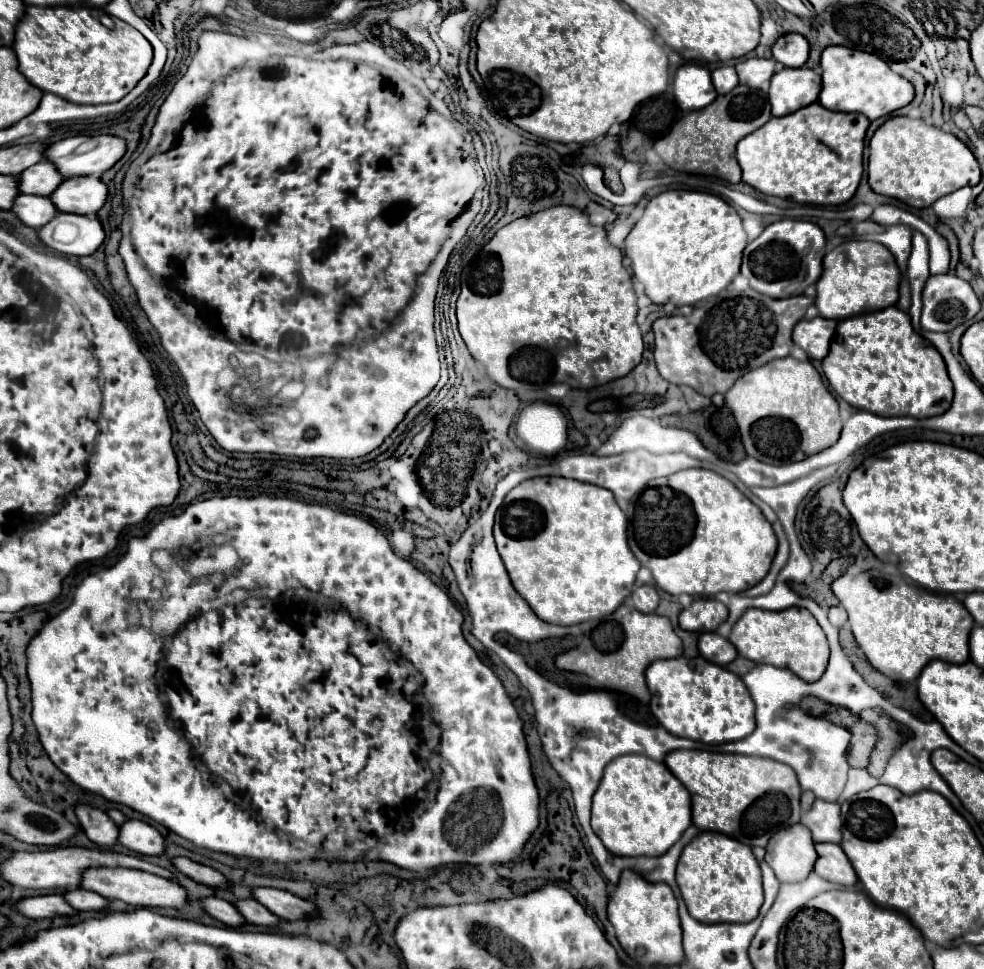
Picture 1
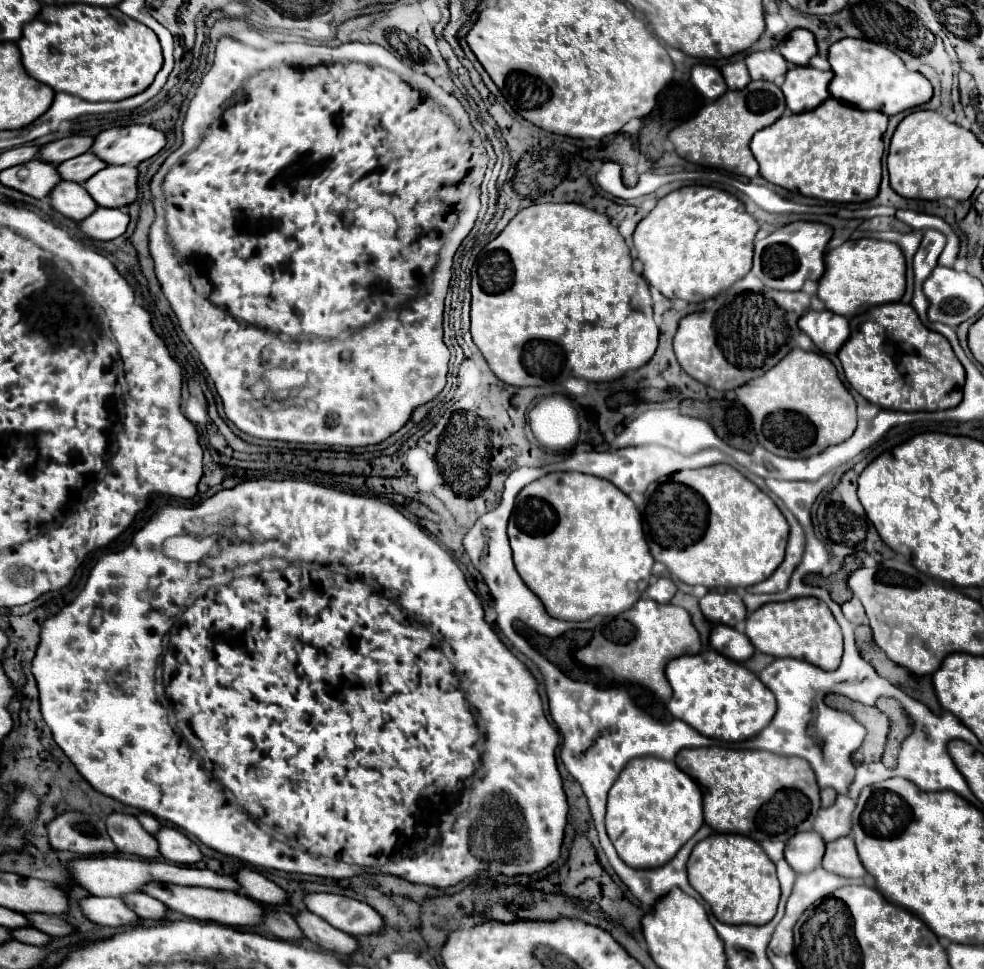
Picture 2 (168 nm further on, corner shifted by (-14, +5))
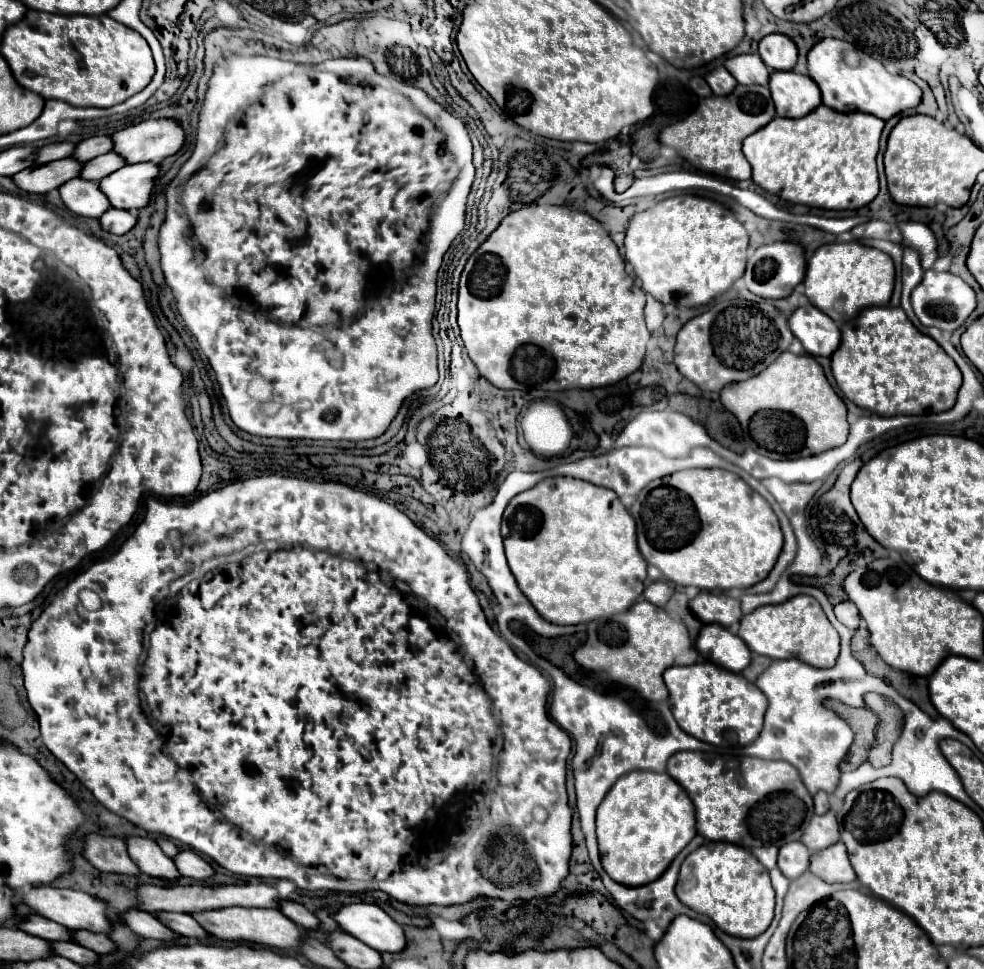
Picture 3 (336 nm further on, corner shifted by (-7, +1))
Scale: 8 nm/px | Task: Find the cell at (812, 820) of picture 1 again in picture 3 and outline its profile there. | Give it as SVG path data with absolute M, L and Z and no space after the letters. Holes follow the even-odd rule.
M829 810L823 816L813 816L807 830L801 836L801 842L811 852L819 852L819 850L839 842L839 826L835 820L835 812Z

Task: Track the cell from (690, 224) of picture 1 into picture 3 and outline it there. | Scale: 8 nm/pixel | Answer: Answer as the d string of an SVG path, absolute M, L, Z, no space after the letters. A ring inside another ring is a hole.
M683 194L661 200L653 208L639 212L631 218L625 236L625 258L639 276L643 290L651 294L655 300L663 304L699 306L707 304L715 294L725 292L735 280L743 276L747 264L747 246L747 230L739 220L735 220L731 210L723 208L715 200Z

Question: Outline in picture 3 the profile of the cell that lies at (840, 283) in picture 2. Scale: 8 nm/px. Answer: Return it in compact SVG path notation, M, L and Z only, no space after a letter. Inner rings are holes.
M857 240L833 242L819 246L807 260L807 272L803 278L803 292L809 302L833 318L837 324L853 320L863 308L887 306L893 294L893 260L877 248L865 246Z

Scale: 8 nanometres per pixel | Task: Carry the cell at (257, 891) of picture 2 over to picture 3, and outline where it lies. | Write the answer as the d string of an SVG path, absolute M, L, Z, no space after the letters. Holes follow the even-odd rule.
M283 900L281 902L281 912L287 916L287 918L291 918L293 922L297 922L299 926L303 926L305 930L317 930L319 928L319 918L311 912L311 910L307 910L305 906L301 906L301 904L297 904L297 902L289 902L289 900Z

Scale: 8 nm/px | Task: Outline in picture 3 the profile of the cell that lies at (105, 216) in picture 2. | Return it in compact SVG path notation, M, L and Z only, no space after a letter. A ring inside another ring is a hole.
M109 208L103 216L101 216L101 224L105 230L113 232L113 234L127 234L135 224L137 224L137 216L131 214L129 210L117 210L117 208Z

